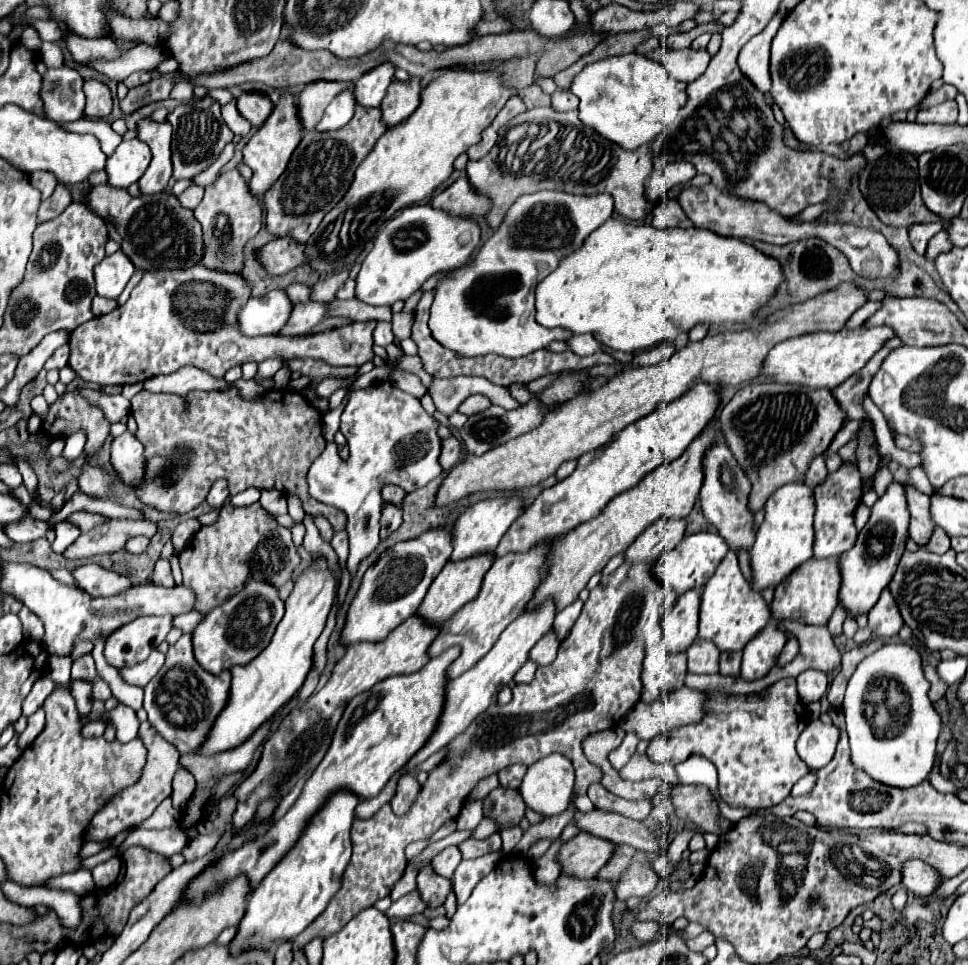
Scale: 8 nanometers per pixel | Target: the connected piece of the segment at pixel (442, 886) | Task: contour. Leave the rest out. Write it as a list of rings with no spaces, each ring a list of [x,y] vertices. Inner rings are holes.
[[[425,867],[417,875],[417,891],[419,891],[423,903],[427,903],[427,907],[439,907],[445,903],[449,891],[451,891],[451,881],[435,875],[431,871],[431,867]]]

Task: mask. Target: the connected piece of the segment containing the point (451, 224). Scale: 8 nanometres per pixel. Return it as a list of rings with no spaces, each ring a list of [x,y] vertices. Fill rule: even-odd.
[[[411,205],[385,222],[373,240],[373,249],[361,263],[355,299],[367,305],[393,305],[413,295],[431,275],[463,267],[479,245],[479,227],[469,219],[449,217],[431,205]]]

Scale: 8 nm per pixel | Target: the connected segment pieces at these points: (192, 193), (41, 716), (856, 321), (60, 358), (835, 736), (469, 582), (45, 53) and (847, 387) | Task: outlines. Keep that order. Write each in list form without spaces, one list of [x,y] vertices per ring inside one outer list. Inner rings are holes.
[[[193,183],[193,185],[191,185],[185,193],[181,193],[177,199],[179,199],[179,203],[181,203],[183,209],[191,209],[191,211],[193,211],[193,209],[197,207],[197,203],[203,199],[203,189]]]
[[[39,709],[37,713],[33,713],[31,717],[29,717],[29,723],[27,723],[27,729],[19,735],[19,743],[17,743],[17,747],[21,747],[21,749],[25,749],[41,731],[43,731],[43,727],[45,727],[45,713],[43,713],[43,709]]]
[[[873,301],[865,303],[861,309],[857,309],[857,311],[851,315],[851,319],[847,321],[845,327],[861,327],[863,321],[867,321],[877,309],[881,309],[881,307],[879,307],[879,301],[877,301],[877,303],[873,303]]]
[[[68,344],[62,345],[55,350],[53,355],[44,364],[45,370],[60,370],[68,363],[70,349]]]
[[[813,719],[797,739],[797,753],[809,765],[811,771],[825,767],[833,755],[839,741],[839,727],[825,725],[819,719]]]
[[[483,553],[483,555],[475,555],[471,559],[463,559],[463,561],[449,561],[441,573],[435,577],[435,581],[431,583],[421,607],[419,607],[419,615],[425,617],[429,623],[433,625],[441,625],[443,621],[447,621],[455,611],[459,611],[465,603],[469,603],[473,597],[477,597],[479,589],[481,589],[481,581],[485,577],[485,573],[491,569],[493,565],[493,553]]]
[[[43,42],[40,57],[47,67],[59,68],[65,65],[63,51],[58,42]]]
[[[883,347],[869,363],[867,367],[863,367],[863,371],[851,375],[851,379],[847,379],[845,383],[841,383],[841,387],[833,389],[835,399],[839,401],[839,405],[843,407],[843,411],[847,413],[849,419],[865,419],[867,413],[863,409],[863,397],[869,391],[869,383],[875,377],[875,373],[879,371],[883,359],[891,353],[891,347]]]

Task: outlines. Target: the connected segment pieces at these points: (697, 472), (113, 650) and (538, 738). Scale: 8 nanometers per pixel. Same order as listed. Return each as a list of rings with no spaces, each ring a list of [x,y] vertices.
[[[715,423],[711,429],[703,431],[679,459],[659,465],[649,475],[645,475],[645,479],[633,489],[611,499],[597,517],[577,525],[567,535],[563,535],[563,539],[559,539],[553,549],[549,575],[537,589],[531,603],[539,603],[543,595],[555,595],[555,599],[559,599],[559,609],[565,609],[579,597],[579,591],[587,585],[589,577],[601,571],[613,555],[627,551],[633,539],[637,539],[637,535],[647,529],[655,519],[663,517],[667,511],[669,517],[687,517],[703,485],[703,457],[719,437],[721,429]]]
[[[171,615],[139,617],[105,639],[105,659],[115,669],[133,667],[149,657],[171,631]]]
[[[625,561],[611,575],[603,575],[599,585],[591,589],[571,633],[561,641],[557,659],[547,667],[539,667],[529,685],[517,685],[507,705],[491,705],[463,735],[447,743],[445,761],[429,771],[407,815],[397,817],[387,803],[367,821],[353,821],[353,857],[343,873],[341,889],[333,895],[323,915],[293,939],[293,947],[305,947],[305,943],[315,937],[327,939],[357,913],[371,907],[377,899],[387,897],[405,873],[405,847],[413,841],[429,839],[447,819],[455,819],[471,789],[503,767],[513,763],[531,765],[545,755],[561,753],[573,763],[575,795],[585,795],[593,783],[601,783],[603,773],[587,761],[581,743],[593,733],[615,727],[639,701],[641,663],[645,655],[641,627],[657,603],[659,591],[661,605],[671,607],[677,599],[677,591],[667,589],[667,595],[663,593],[663,585],[651,573],[651,563]]]

